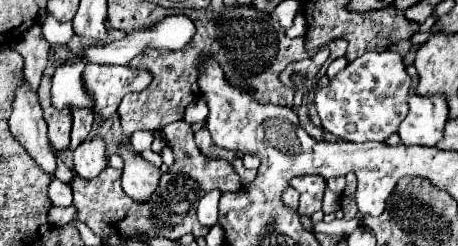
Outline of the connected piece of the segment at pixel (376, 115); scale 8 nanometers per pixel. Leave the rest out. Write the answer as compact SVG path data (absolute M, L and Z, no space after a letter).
M365 52L313 96L321 128L345 142L385 142L405 118L411 78L397 52Z

